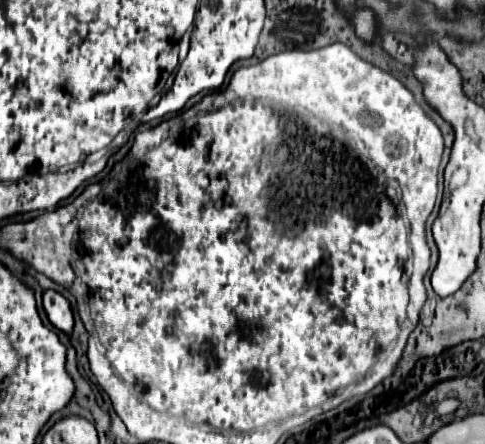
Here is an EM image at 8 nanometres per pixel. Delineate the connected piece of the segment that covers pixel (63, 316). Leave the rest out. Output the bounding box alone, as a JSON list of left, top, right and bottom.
[43,290,73,334]

